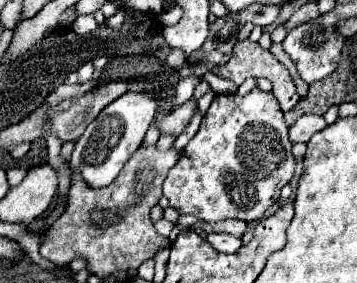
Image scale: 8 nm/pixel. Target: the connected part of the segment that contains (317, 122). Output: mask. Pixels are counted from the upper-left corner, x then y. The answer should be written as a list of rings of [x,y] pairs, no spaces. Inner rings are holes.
[[[306,114],[298,117],[292,125],[290,125],[290,141],[292,143],[308,143],[318,131],[327,126],[323,116],[315,114]]]

